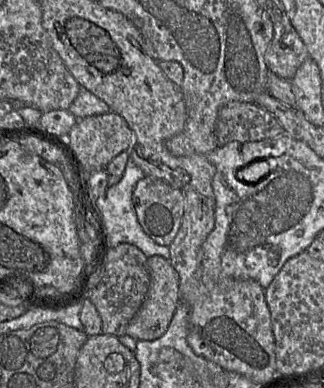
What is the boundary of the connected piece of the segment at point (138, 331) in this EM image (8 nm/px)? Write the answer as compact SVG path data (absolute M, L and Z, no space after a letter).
M154 255L147 258L150 285L146 298L126 328L126 335L135 340L153 341L160 338L168 329L176 308L180 302L179 276L169 259Z

